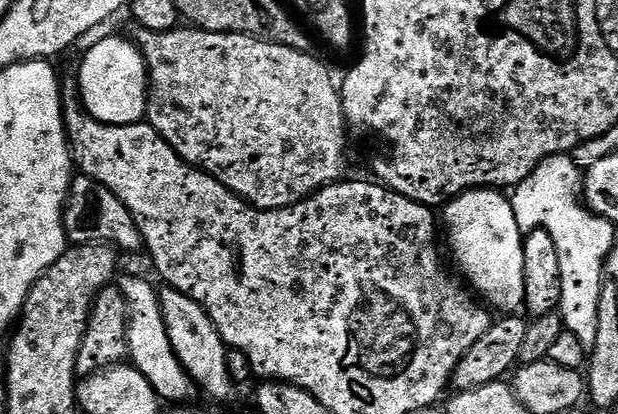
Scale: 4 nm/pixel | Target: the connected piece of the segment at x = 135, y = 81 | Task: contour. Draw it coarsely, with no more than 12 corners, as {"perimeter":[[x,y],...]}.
{"perimeter":[[104,37],[80,65],[84,111],[134,125],[148,111],[139,48]]}

